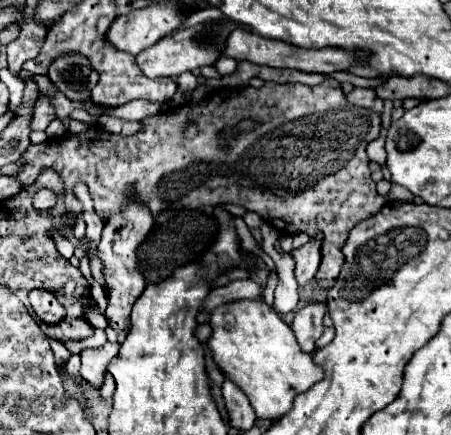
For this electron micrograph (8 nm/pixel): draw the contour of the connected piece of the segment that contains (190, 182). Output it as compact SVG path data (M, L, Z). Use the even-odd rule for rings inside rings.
M334 78L324 80L318 86L266 82L260 90L250 86L222 88L218 90L218 94L214 94L202 104L186 104L186 116L184 108L180 108L174 112L150 116L142 122L144 130L126 138L106 132L102 128L92 128L86 134L66 134L64 138L30 144L24 152L26 166L18 174L18 178L20 182L24 182L24 186L30 186L38 178L38 170L56 170L62 176L66 190L66 206L68 210L72 210L72 214L82 212L78 198L72 196L72 188L78 182L86 182L90 188L90 196L96 204L96 212L102 220L108 220L112 212L120 210L120 206L126 204L124 194L132 184L136 186L136 200L140 204L146 204L152 214L160 214L160 210L170 206L202 208L210 204L218 206L222 202L230 202L260 214L264 220L272 220L268 224L272 224L272 228L276 228L280 234L306 232L308 236L314 236L316 232L324 232L322 264L316 274L316 282L320 284L320 288L326 290L334 286L340 274L340 268L344 264L342 248L348 240L350 230L358 222L378 214L380 208L386 204L386 198L376 192L376 184L370 178L366 158L368 142L380 138L380 114L350 104ZM246 118L256 124L254 130L240 132L230 140L230 144L222 144L220 134L224 132L224 128L234 128ZM190 122L198 126L198 134L194 138L184 136L184 130Z

